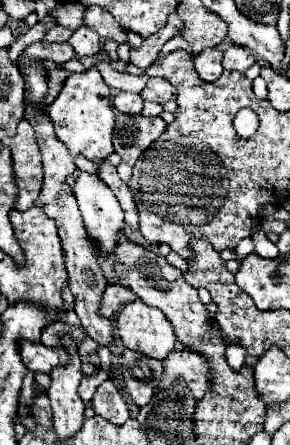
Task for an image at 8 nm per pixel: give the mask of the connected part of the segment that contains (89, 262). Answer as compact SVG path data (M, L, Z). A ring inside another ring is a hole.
M27 102L25 106L25 118L31 122L31 126L35 128L35 136L37 136L37 144L41 148L43 154L43 170L45 170L45 178L43 178L43 188L41 194L35 202L35 206L39 206L49 218L55 220L57 228L59 228L59 238L65 250L65 258L67 258L67 272L69 272L69 288L75 294L75 306L73 310L77 312L81 324L85 326L87 334L101 346L111 348L113 346L113 324L109 318L103 318L99 314L99 306L101 306L101 296L103 290L107 286L107 280L103 278L103 272L93 256L91 246L85 240L85 226L83 226L83 218L79 214L77 208L77 200L75 194L71 192L71 186L67 186L67 176L75 172L75 164L73 164L73 156L69 154L67 146L63 146L63 142L59 142L59 138L55 136L51 118L47 114L47 110L39 110L39 106L31 106L31 102Z

